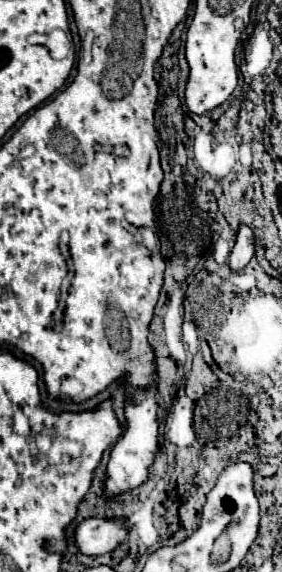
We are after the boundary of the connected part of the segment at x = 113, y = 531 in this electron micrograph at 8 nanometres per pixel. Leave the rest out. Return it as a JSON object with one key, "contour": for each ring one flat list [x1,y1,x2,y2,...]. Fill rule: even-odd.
{"contour":[[88,518,76,524,74,528,74,544,86,556,100,556,112,552,118,544,124,542,128,534,126,520,98,520]]}

